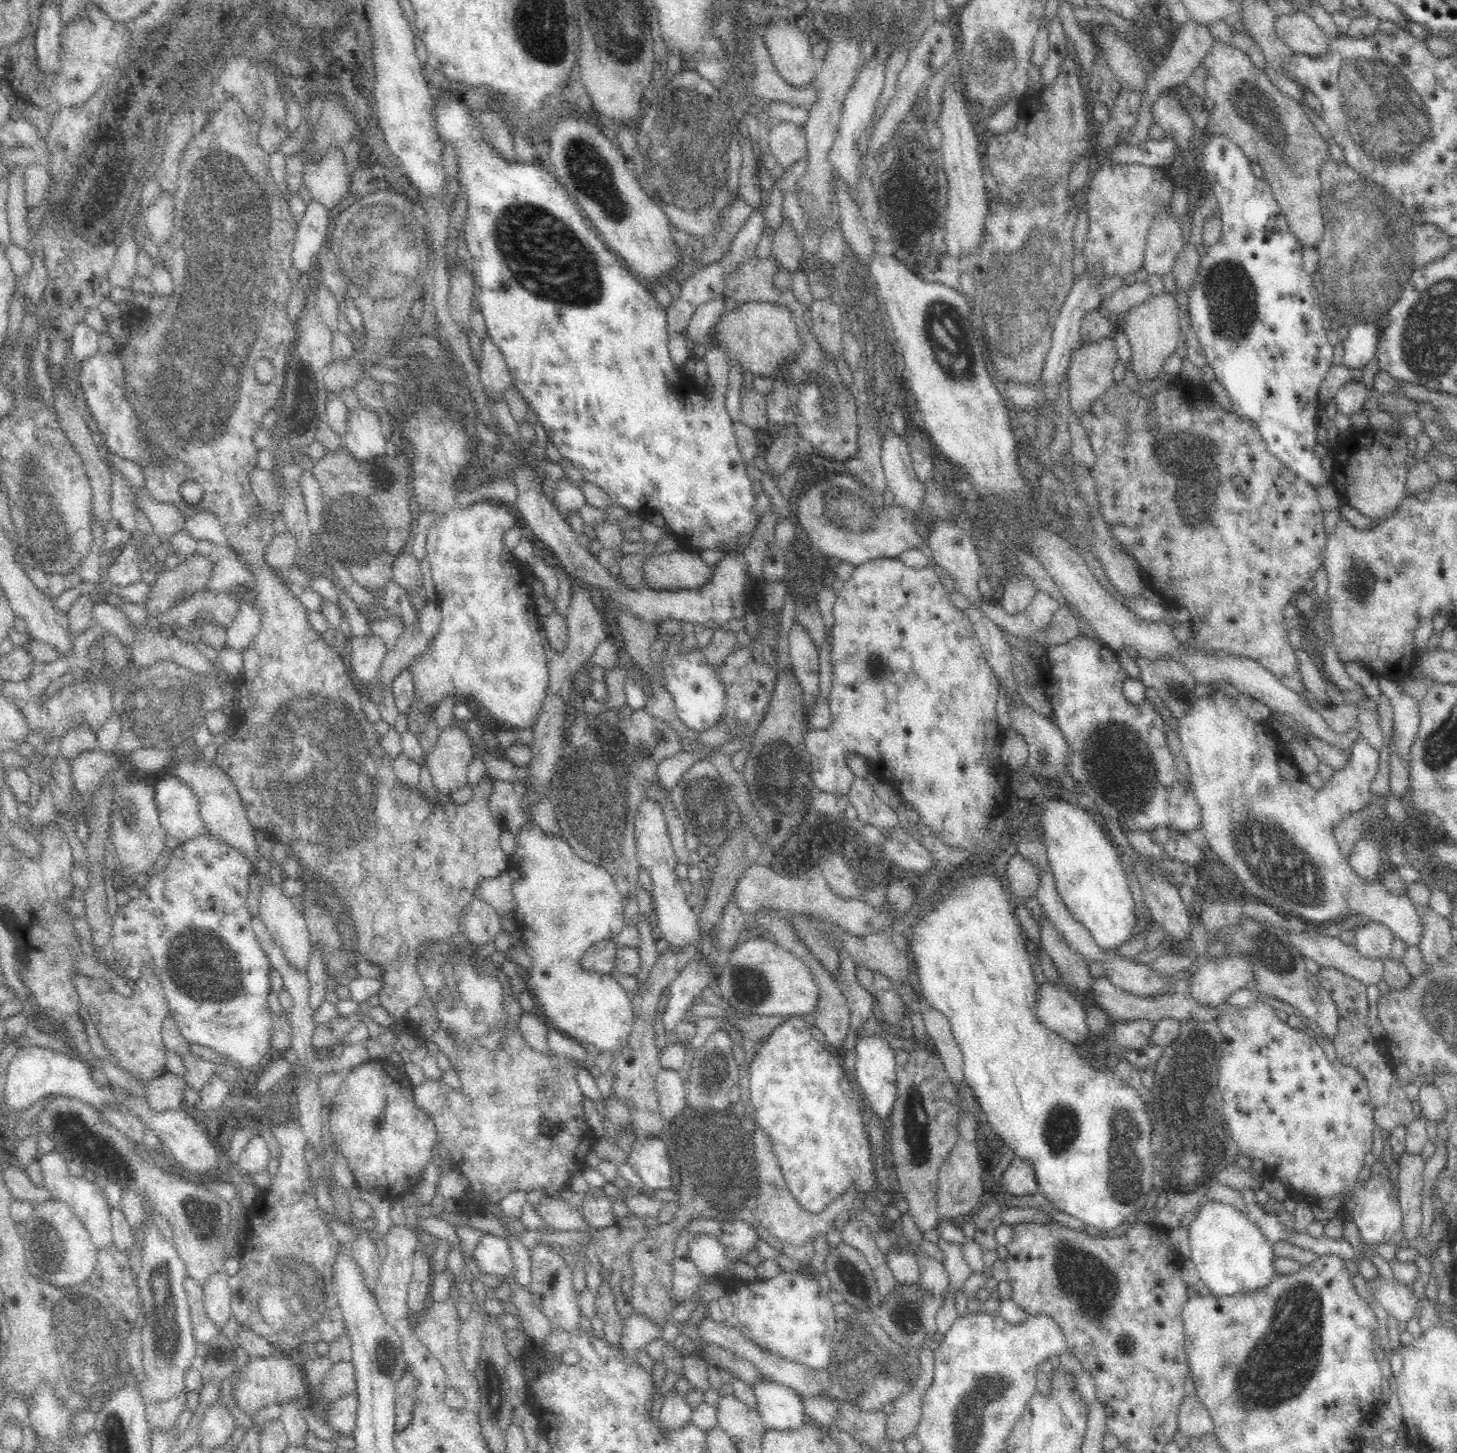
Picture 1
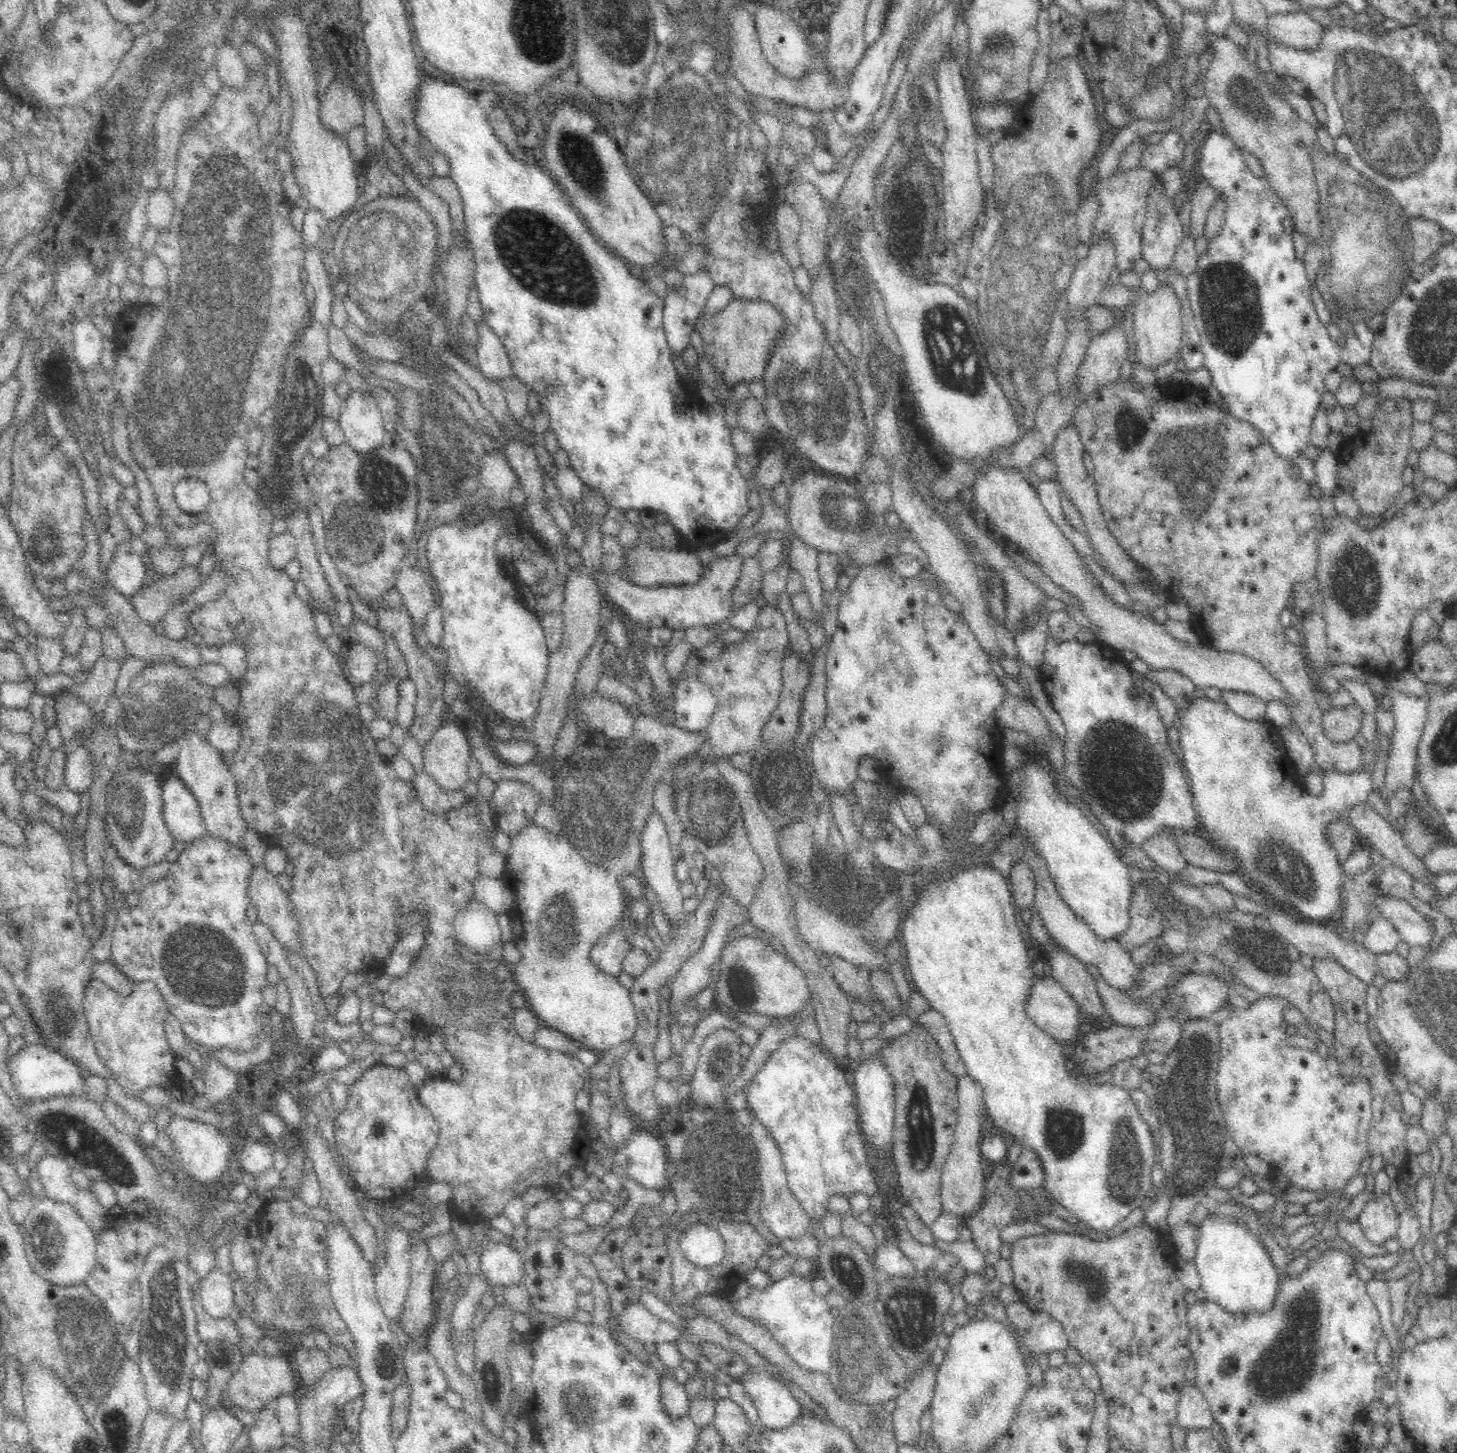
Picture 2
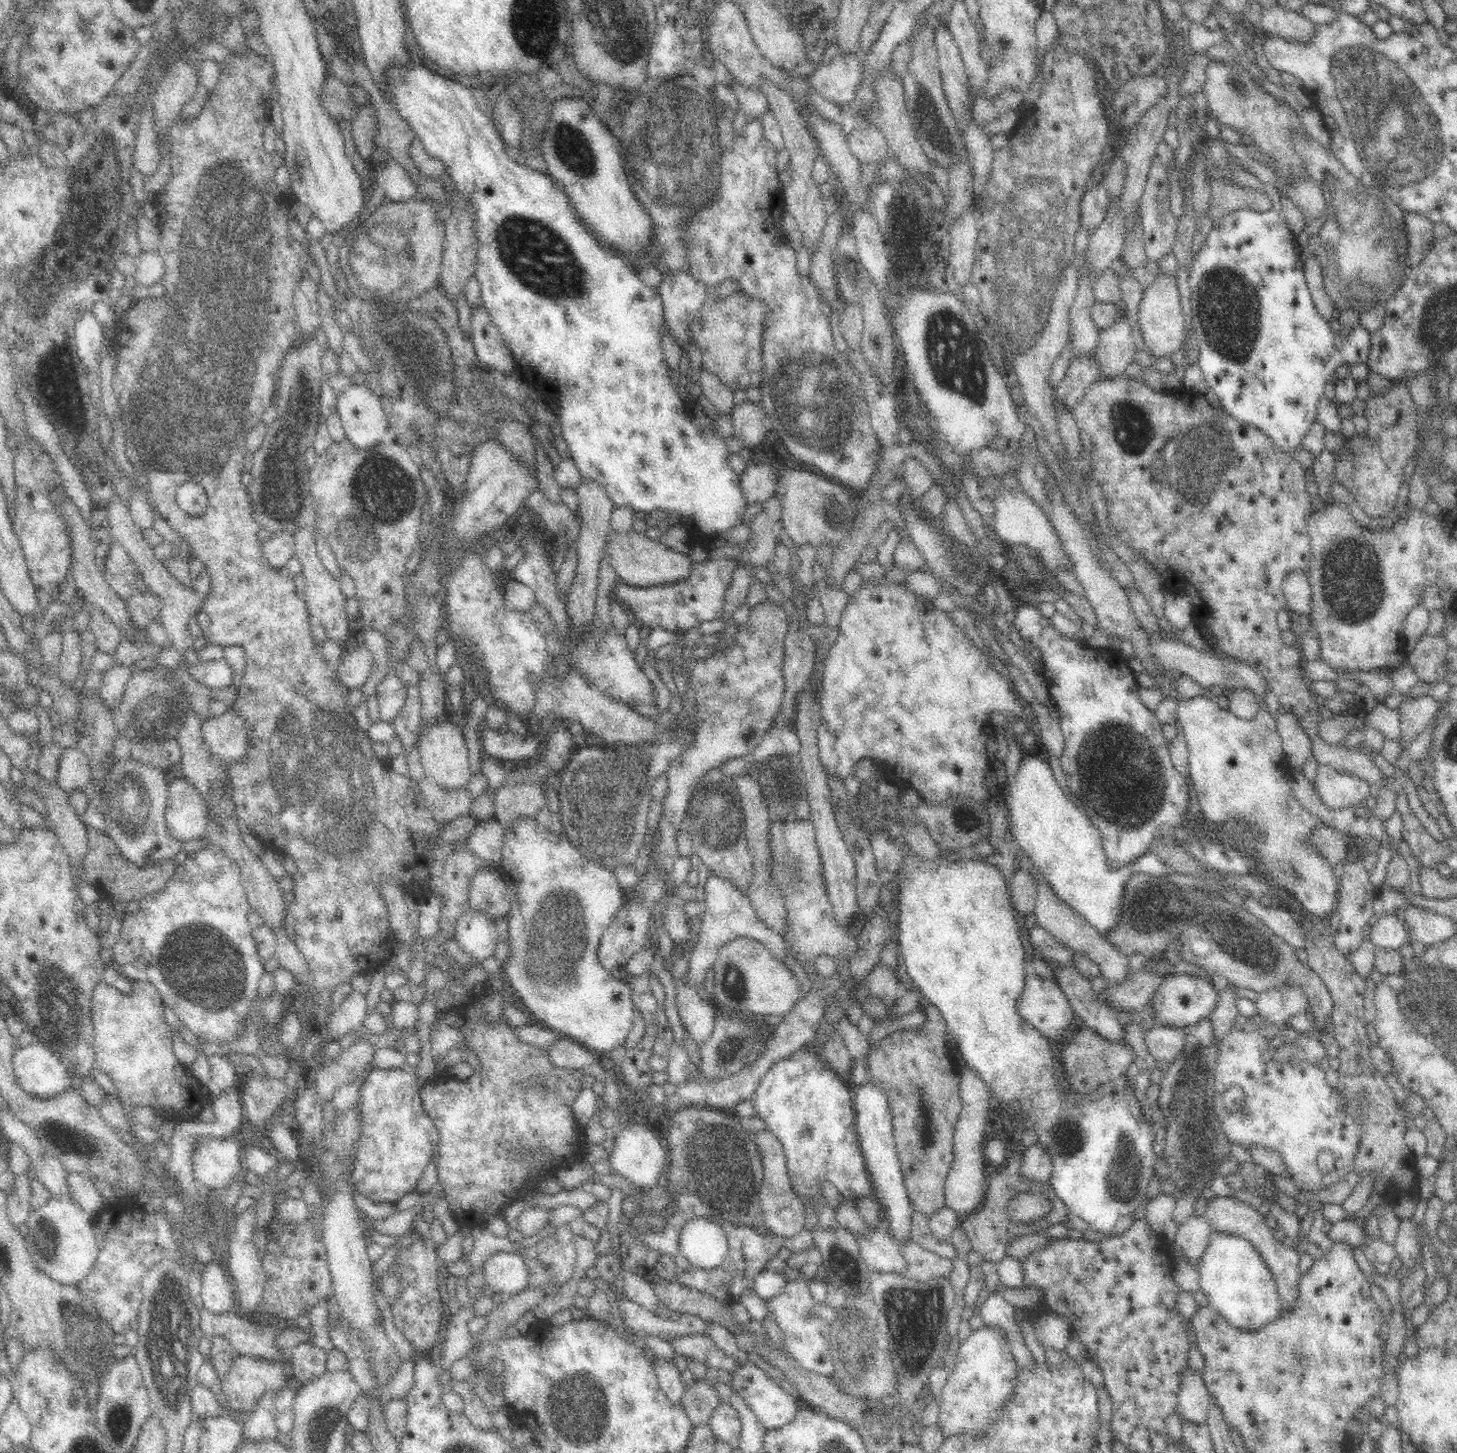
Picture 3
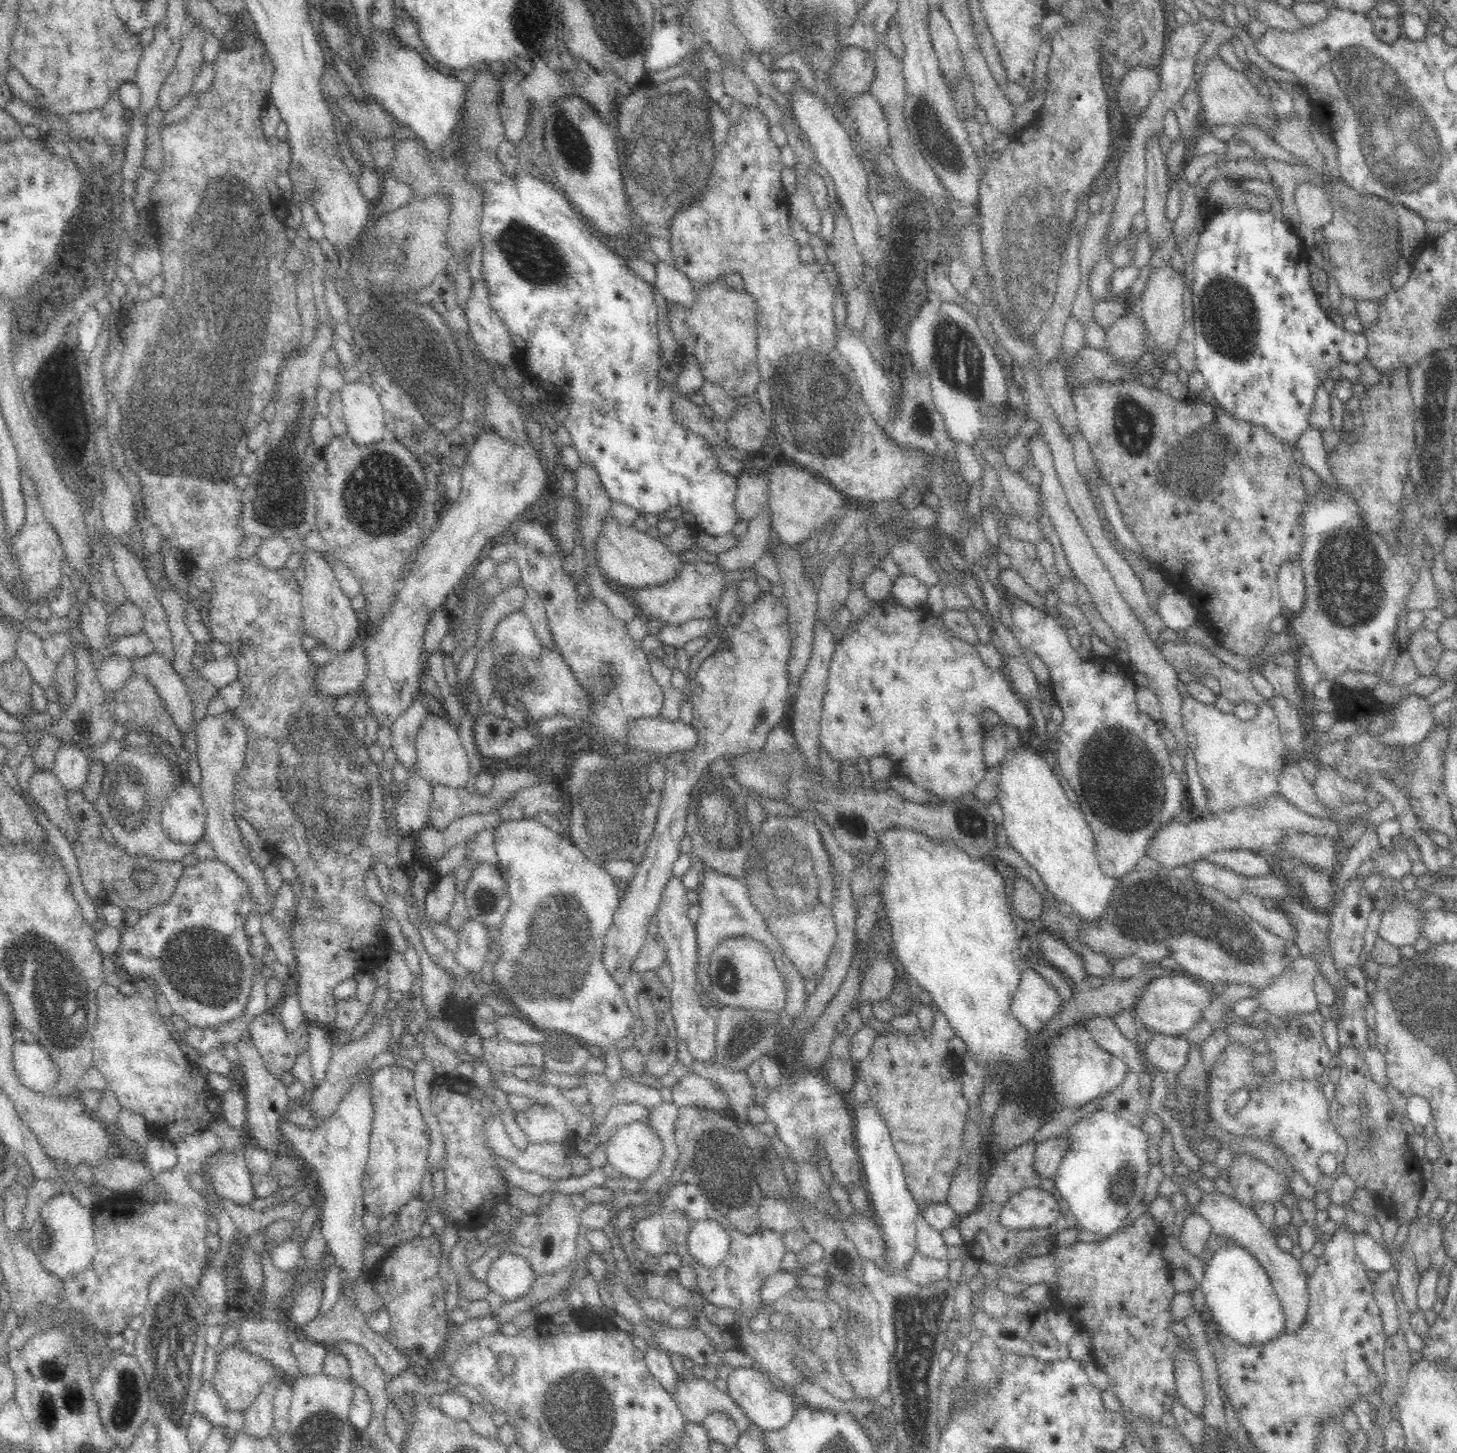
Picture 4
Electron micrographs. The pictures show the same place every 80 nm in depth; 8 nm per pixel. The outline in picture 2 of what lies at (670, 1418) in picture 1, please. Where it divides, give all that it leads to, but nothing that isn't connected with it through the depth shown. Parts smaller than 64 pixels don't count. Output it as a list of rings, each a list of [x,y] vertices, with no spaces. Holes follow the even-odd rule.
[[[664,1366],[664,1375],[659,1378],[662,1403],[668,1415],[682,1417],[688,1413],[689,1395],[686,1393],[685,1386],[677,1382],[673,1369]]]

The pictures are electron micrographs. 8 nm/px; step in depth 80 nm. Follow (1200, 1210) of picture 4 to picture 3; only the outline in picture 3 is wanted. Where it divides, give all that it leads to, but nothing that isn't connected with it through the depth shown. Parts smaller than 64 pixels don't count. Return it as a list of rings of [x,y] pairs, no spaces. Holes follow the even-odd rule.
[[[1214,1194],[1207,1195],[1207,1202],[1202,1214],[1210,1223],[1212,1231],[1236,1235],[1252,1244],[1252,1247],[1260,1253],[1260,1258],[1264,1260],[1266,1267],[1272,1273],[1272,1278],[1276,1285],[1276,1292],[1281,1300],[1282,1312],[1289,1313],[1293,1311],[1293,1308],[1299,1301],[1299,1284],[1300,1278],[1303,1277],[1303,1273],[1299,1267],[1301,1251],[1292,1249],[1292,1246],[1285,1247],[1281,1241],[1274,1237],[1272,1222],[1264,1219],[1251,1205],[1239,1201],[1232,1196],[1219,1197]]]

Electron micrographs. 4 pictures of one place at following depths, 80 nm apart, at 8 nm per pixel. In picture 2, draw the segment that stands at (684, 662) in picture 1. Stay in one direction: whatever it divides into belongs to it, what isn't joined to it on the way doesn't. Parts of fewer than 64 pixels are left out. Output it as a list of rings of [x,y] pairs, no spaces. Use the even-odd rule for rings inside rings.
[[[696,673],[673,681],[675,725],[688,732],[700,733],[708,723],[717,708],[714,691],[700,683]]]

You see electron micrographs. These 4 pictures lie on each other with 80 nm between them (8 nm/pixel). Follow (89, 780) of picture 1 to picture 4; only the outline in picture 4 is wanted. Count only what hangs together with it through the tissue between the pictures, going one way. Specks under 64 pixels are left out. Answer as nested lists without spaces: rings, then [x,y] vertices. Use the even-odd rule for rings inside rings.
[[[63,744],[54,756],[52,771],[67,791],[78,791],[88,774],[89,752],[75,745]]]

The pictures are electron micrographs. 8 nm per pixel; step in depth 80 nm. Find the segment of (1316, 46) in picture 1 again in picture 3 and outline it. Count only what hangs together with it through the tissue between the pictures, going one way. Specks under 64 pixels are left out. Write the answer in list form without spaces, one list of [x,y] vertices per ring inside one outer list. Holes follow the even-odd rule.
[[[1280,5],[1266,9],[1262,8],[1261,23],[1264,34],[1276,35],[1292,41],[1308,41],[1315,32],[1315,26],[1304,16],[1300,13],[1284,10]]]

